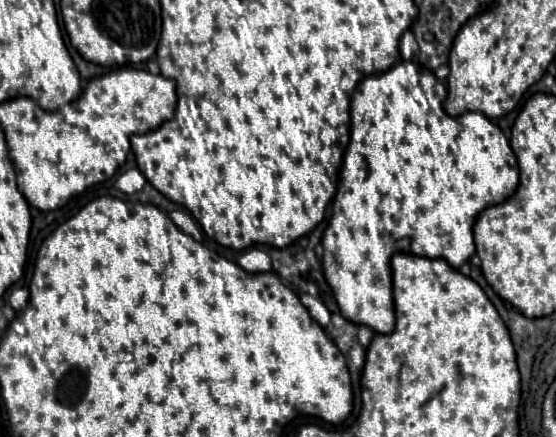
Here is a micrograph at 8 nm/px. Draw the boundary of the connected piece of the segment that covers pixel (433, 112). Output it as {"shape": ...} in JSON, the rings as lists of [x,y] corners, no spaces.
{"shape":[[[399,61],[395,63],[391,69],[379,73],[379,75],[369,75],[365,79],[361,79],[353,91],[351,97],[351,141],[349,147],[343,155],[343,163],[339,169],[339,183],[337,183],[337,193],[333,197],[331,203],[331,215],[327,221],[327,229],[323,233],[321,245],[323,245],[323,271],[325,271],[325,279],[333,289],[333,295],[337,299],[339,311],[345,319],[349,319],[351,323],[363,323],[369,325],[373,331],[377,333],[391,333],[395,327],[395,307],[393,307],[393,289],[391,289],[391,257],[399,251],[403,253],[411,253],[411,255],[421,255],[421,257],[443,257],[451,267],[461,267],[473,253],[475,253],[475,245],[473,245],[473,223],[475,217],[491,205],[501,203],[503,199],[507,199],[515,187],[519,185],[519,167],[517,167],[517,159],[515,153],[511,151],[511,145],[507,141],[507,137],[503,135],[503,131],[491,123],[491,119],[487,119],[483,113],[467,112],[459,117],[451,117],[445,113],[443,109],[443,100],[447,96],[447,90],[440,81],[425,69],[421,63],[417,61]]]}

